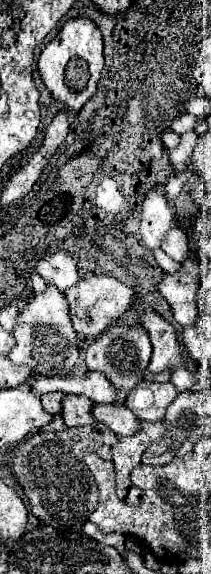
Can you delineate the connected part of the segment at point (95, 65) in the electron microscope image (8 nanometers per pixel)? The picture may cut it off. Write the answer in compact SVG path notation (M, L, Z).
M72 18L64 22L60 32L48 42L38 60L38 72L50 94L64 104L64 108L78 112L86 100L96 94L96 84L104 68L102 56L102 34L90 18Z

